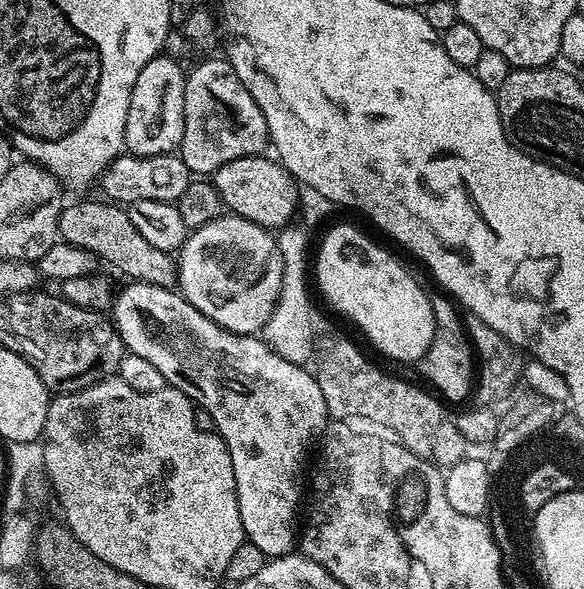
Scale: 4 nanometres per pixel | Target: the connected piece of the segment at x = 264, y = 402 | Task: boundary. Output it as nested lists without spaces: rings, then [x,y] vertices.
[[[129,281],[124,285],[128,286],[120,286],[115,291],[110,317],[124,342],[125,351],[149,362],[168,381],[165,383],[171,389],[182,391],[203,413],[205,410],[212,417],[211,425],[230,452],[230,464],[234,464],[238,512],[242,516],[245,539],[253,542],[268,560],[293,553],[298,546],[296,509],[302,506],[300,485],[306,482],[304,461],[312,441],[314,446],[330,421],[316,375],[304,366],[282,360],[278,352],[264,343],[263,337],[223,330],[215,318],[198,312],[198,308],[175,289],[149,282]]]

